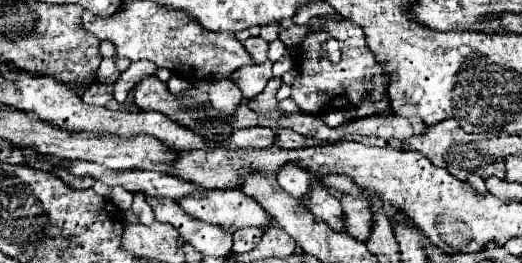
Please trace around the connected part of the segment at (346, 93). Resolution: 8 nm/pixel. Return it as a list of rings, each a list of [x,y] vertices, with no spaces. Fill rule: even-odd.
[[[320,16],[320,30],[308,32],[304,44],[296,52],[294,70],[298,72],[298,78],[292,84],[290,98],[306,114],[324,114],[330,110],[342,110],[346,122],[368,118],[374,114],[384,114],[388,112],[388,106],[390,106],[388,78],[372,76],[376,66],[380,66],[380,62],[368,50],[362,38],[362,30],[356,24],[344,18]],[[330,38],[338,40],[340,44],[342,60],[338,64],[330,62],[328,54],[322,50],[322,44]]]

